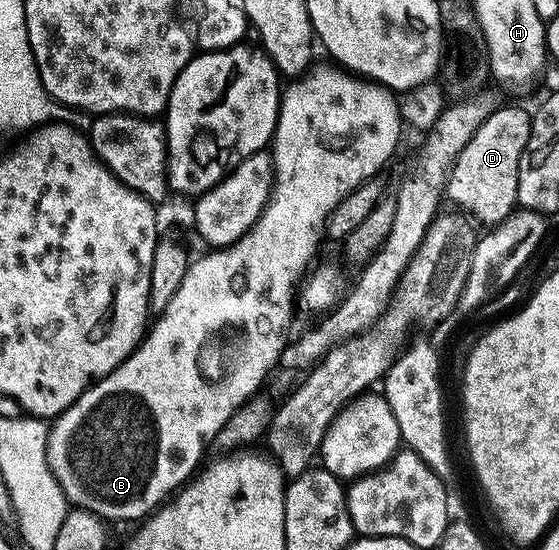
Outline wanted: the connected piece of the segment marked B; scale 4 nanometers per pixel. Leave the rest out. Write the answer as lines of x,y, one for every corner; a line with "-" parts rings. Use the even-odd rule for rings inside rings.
335,66
330,67
319,69
316,67
308,71
294,82
288,83
291,85
288,88
286,85
282,93
279,101
279,121
275,123
273,137
276,179
271,197
263,207
259,220
244,236
237,238
237,242
228,244
226,248
208,251
208,256
203,256
200,260
192,259
188,263
187,273
181,286
177,286
177,294
173,294
169,306
165,306
165,310
158,313
156,320
159,321
156,324
154,321
150,325
149,331
139,341
139,347
132,352
129,358
125,358
125,362
121,362
121,366
114,368
105,378
95,381
60,416
54,417
47,434
47,457
61,490
67,496
68,505
85,508
102,516
108,522
114,522
114,520
142,521
148,514
154,513
172,493
183,488
196,475
197,469
204,463
202,462
203,455
208,455
211,440
229,422
234,412
256,395
255,391
262,386
263,379
271,372
271,367
274,369
278,365
279,355
285,347
283,335
286,334
287,323
291,320
291,290
296,289
301,275
308,269
307,263
314,258
315,251
319,248
319,239
321,241
324,239
327,215
354,188
360,188
366,180
376,179
380,175
379,171
390,162
391,155
394,154
395,147
399,144
401,121
396,93
392,89
384,88
383,85
370,80
364,80
346,70
340,70

